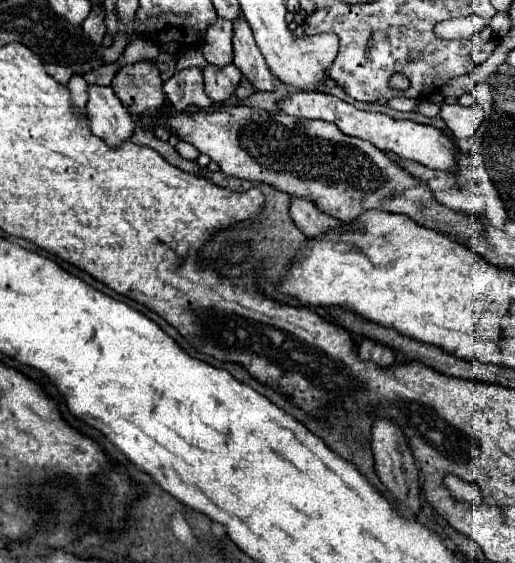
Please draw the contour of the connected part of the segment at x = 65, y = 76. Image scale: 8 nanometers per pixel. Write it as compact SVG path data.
M46 64L46 72L52 74L56 82L62 82L62 86L66 86L68 80L72 78L72 70L66 66L58 66L58 64Z

